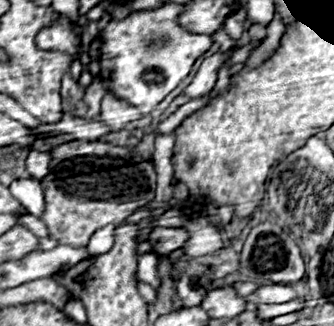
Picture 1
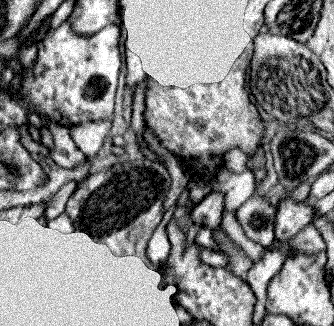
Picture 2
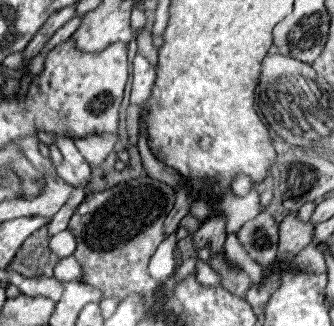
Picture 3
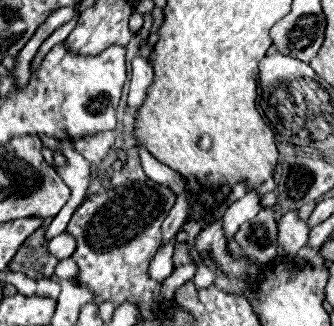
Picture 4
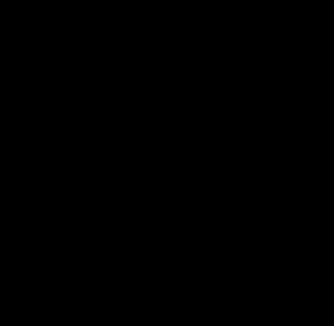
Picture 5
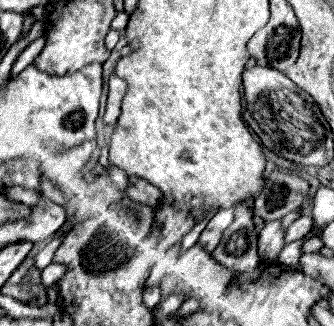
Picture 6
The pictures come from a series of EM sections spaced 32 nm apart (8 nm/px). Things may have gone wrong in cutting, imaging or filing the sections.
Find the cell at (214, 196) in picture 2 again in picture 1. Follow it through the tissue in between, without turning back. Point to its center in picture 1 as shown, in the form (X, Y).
(165, 240)

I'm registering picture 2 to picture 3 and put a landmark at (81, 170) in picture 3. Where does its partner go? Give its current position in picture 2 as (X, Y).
(76, 157)

